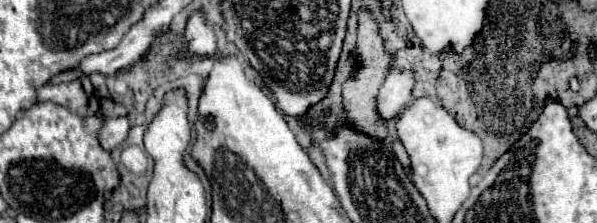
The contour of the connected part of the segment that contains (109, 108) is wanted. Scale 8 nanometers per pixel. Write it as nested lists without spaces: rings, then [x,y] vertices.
[[[101,98],[101,114],[105,118],[115,118],[115,116],[125,116],[127,108],[111,98]]]

